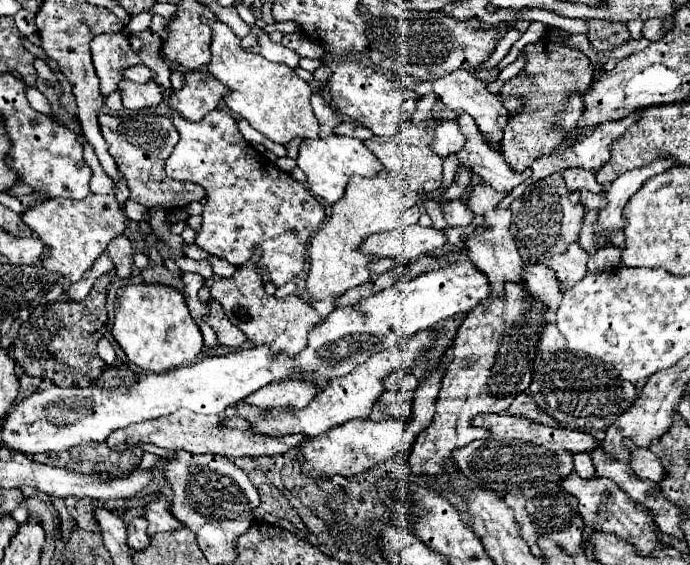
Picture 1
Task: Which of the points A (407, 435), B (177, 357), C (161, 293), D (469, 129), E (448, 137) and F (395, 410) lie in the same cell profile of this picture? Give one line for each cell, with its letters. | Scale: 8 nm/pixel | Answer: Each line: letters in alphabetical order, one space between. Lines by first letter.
A
B C
D
E
F

